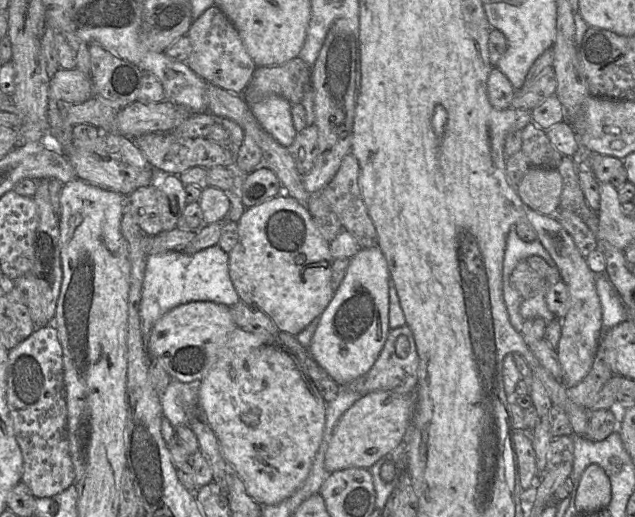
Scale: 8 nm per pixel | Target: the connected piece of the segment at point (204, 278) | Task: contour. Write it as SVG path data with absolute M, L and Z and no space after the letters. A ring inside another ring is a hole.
M213 245L195 254L165 251L149 255L146 261L140 303L142 335L149 337L155 323L172 308L192 302L210 301L231 306L240 301L229 276L229 257L220 246Z

